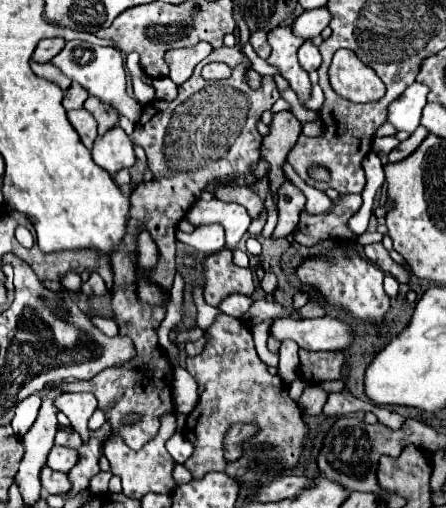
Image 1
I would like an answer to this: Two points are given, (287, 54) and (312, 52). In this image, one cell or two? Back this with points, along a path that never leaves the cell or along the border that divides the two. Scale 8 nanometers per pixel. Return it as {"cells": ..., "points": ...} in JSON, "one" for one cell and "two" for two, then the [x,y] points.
{"cells":"two","points":[[306,41],[299,48],[298,59],[299,64],[303,67],[303,70],[306,70],[308,73]]}

